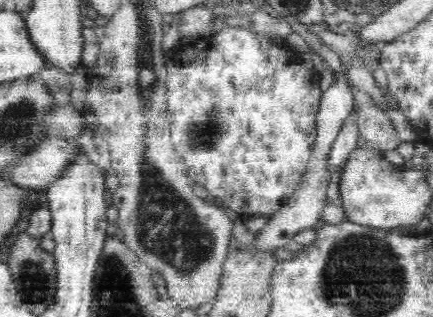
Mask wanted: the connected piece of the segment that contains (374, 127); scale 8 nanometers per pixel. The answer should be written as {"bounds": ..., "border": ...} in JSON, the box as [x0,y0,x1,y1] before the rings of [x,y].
{"bounds":[354,88,402,150],"border":[[[354,88],[354,104],[359,109],[358,122],[361,128],[362,139],[366,139],[373,149],[395,150],[402,140],[395,131],[393,121],[385,109],[381,109],[375,99],[367,93]]]}

